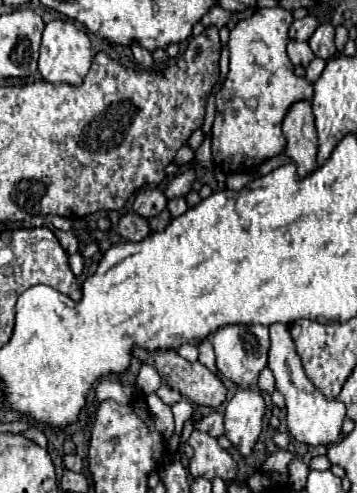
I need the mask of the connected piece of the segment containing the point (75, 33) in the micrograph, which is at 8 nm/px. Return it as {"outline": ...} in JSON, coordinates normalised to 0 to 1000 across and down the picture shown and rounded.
{"outline":[[[174,39],[129,47],[112,91],[112,120],[106,120],[106,144],[123,164],[151,172],[168,168],[224,172],[252,140],[252,128],[258,128],[258,91],[235,59],[224,59],[202,43],[174,43]]]}

